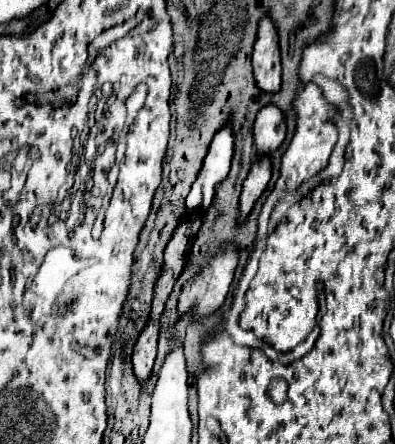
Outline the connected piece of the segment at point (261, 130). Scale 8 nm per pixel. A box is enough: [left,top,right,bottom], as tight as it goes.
[254,104,286,154]

